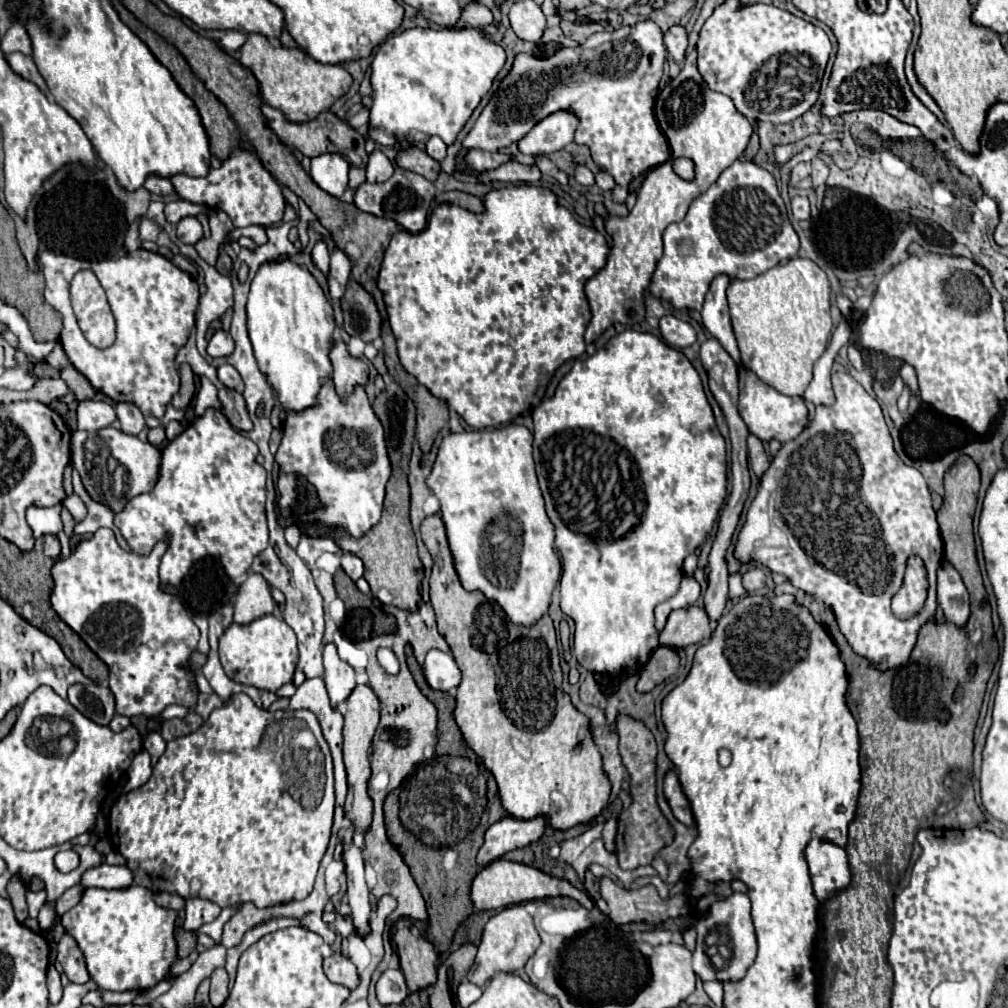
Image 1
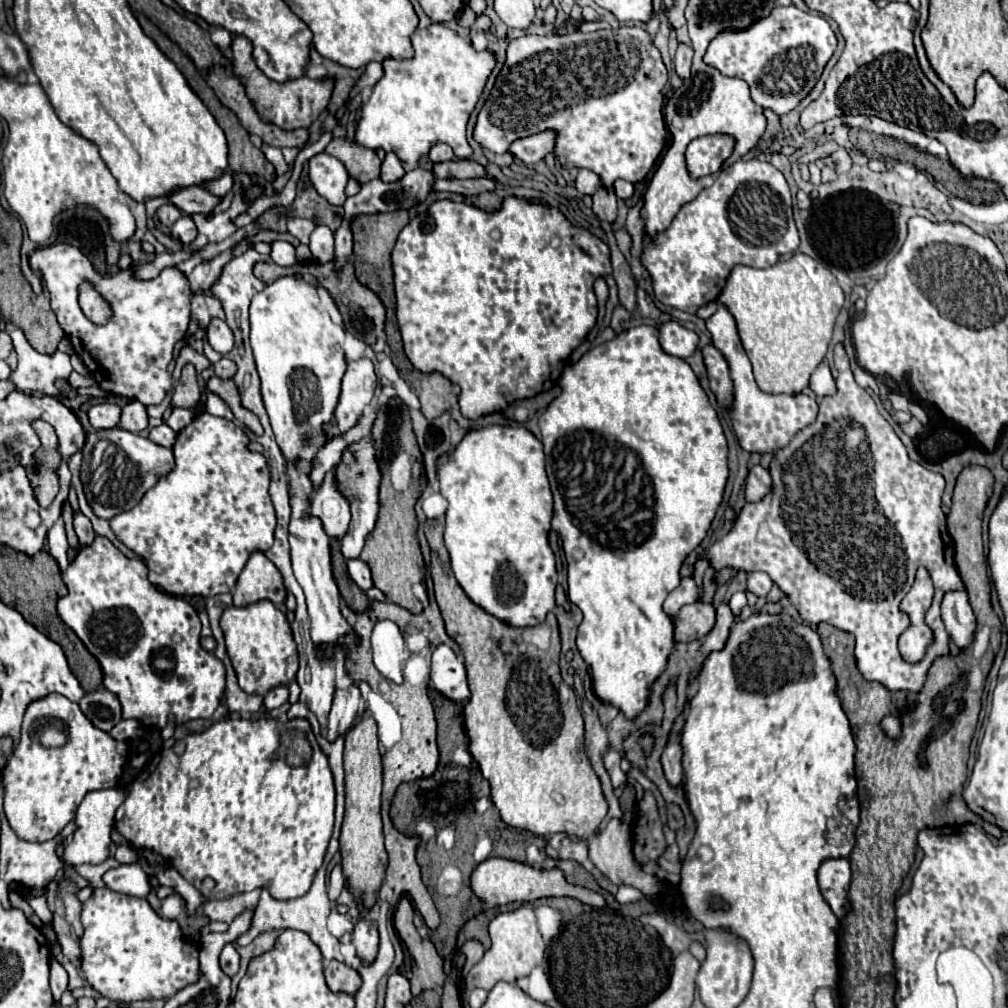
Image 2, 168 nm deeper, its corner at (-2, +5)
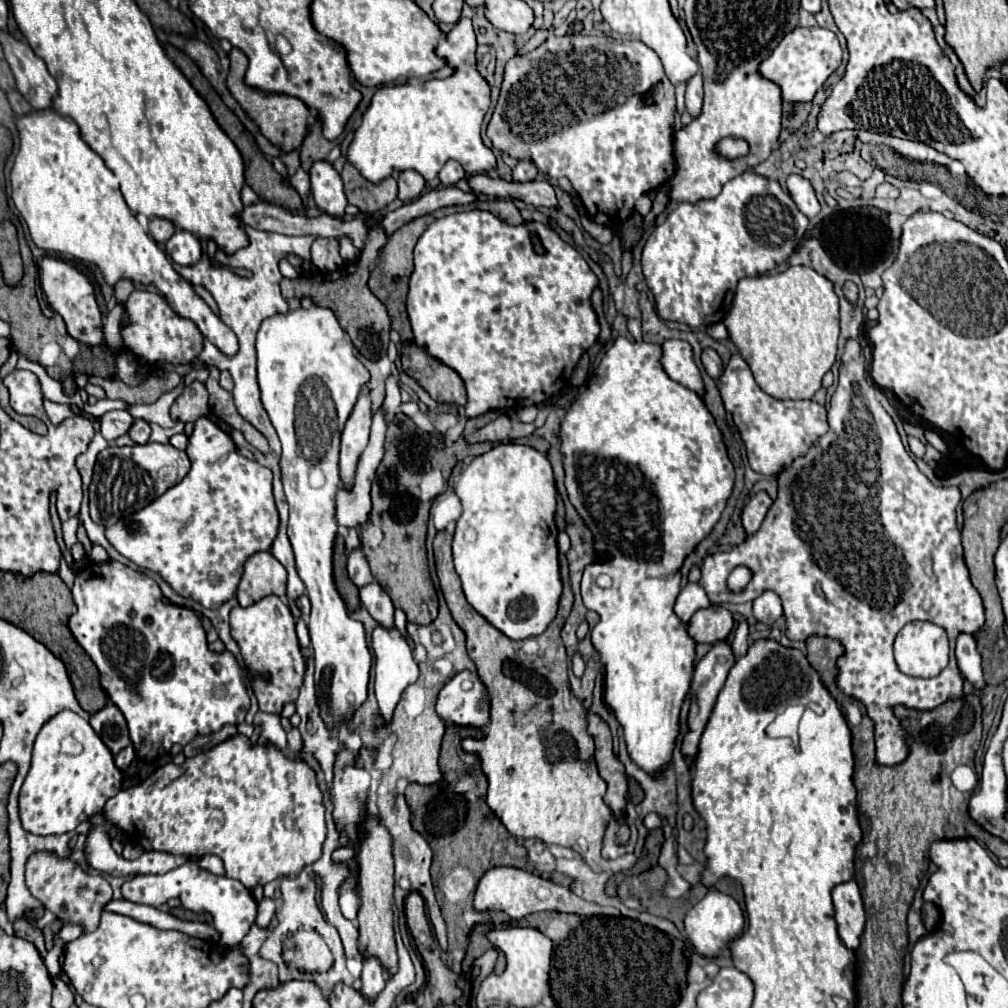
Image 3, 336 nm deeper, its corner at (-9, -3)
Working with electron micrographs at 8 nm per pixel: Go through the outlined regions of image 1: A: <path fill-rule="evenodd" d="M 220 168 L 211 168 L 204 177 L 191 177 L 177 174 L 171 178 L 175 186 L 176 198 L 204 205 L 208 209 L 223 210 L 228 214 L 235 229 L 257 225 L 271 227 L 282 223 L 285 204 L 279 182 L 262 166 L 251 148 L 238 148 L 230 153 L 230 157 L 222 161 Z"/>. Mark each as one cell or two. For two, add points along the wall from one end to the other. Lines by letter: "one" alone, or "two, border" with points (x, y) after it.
A: one

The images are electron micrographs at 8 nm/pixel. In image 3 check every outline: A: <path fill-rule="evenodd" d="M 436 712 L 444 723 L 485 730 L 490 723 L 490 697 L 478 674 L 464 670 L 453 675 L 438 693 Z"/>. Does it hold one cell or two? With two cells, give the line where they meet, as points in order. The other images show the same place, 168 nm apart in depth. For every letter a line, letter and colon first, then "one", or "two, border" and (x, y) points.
A: one

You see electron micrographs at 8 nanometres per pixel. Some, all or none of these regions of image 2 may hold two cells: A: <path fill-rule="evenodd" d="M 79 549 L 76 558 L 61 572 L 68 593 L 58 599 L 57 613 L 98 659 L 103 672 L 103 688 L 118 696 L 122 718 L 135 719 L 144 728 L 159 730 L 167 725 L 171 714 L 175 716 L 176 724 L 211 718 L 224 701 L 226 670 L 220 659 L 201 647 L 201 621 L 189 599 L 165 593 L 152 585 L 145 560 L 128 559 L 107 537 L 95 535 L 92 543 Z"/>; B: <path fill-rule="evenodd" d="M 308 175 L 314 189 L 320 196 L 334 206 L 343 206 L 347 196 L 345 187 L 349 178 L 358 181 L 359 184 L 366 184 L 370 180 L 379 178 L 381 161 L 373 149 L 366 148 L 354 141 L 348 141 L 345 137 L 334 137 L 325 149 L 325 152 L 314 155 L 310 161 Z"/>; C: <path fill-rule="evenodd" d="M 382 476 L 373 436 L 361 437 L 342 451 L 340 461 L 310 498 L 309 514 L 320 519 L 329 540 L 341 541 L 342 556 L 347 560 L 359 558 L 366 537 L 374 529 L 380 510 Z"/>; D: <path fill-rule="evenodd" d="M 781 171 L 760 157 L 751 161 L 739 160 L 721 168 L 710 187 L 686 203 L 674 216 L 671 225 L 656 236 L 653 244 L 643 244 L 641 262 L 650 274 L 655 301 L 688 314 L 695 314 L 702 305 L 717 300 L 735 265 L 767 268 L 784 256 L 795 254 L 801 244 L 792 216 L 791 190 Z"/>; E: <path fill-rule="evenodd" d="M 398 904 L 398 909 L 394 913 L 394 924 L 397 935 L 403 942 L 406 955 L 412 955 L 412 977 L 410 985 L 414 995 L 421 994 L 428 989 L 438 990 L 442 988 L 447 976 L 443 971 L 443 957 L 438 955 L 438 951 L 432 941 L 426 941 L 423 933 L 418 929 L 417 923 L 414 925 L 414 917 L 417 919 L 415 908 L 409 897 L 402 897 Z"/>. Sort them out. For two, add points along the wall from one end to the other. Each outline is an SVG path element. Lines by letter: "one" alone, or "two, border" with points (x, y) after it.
A: one
B: two, border (325, 152), (335, 156), (342, 163), (349, 177)
C: two, border (335, 468), (334, 477), (336, 484), (348, 502), (350, 512), (350, 520), (341, 540)
D: one
E: one

